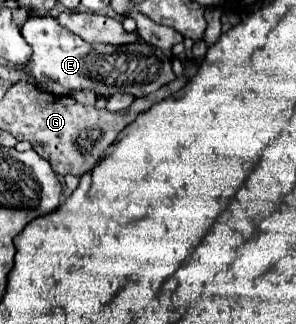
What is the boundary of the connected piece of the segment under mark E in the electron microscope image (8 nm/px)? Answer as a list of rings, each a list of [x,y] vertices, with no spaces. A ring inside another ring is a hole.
[[[30,16],[20,32],[32,48],[30,64],[26,64],[22,70],[42,92],[72,96],[72,92],[78,90],[94,90],[100,98],[110,98],[114,92],[128,92],[136,98],[142,98],[176,78],[172,72],[170,56],[146,44],[144,40],[126,46],[90,44],[62,28],[54,16]]]

